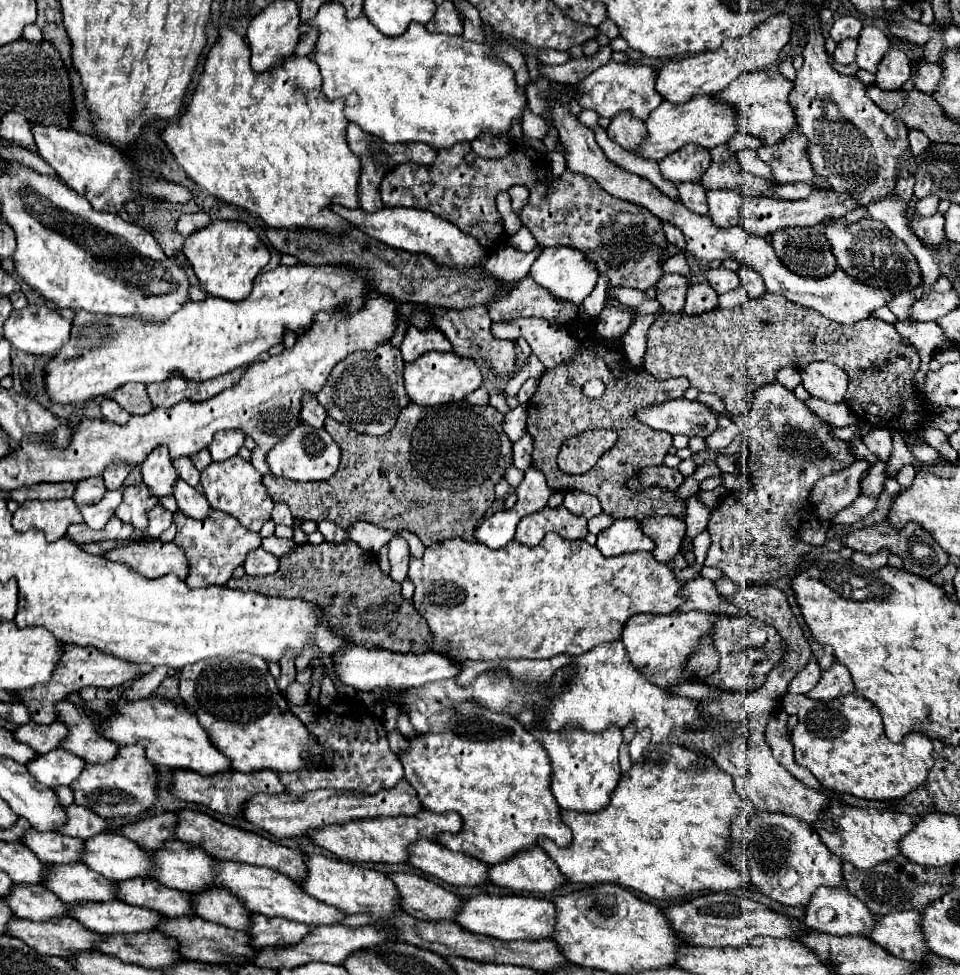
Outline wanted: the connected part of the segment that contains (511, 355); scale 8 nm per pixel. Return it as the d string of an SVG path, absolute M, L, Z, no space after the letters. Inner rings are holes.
M484 305L468 307L462 311L436 307L434 323L436 327L446 335L446 339L452 343L452 353L458 357L470 357L474 361L482 361L492 375L496 377L510 377L516 373L516 343L508 339L496 339L490 331L492 321L488 319L488 311Z

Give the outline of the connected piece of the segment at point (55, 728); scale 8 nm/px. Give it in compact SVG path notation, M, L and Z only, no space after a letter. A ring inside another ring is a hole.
M56 721L52 725L40 725L40 723L28 723L22 725L20 729L14 731L14 737L26 745L30 745L34 751L40 753L48 753L56 747L60 747L60 739L64 739L64 735L68 735L68 727L64 727L64 723Z

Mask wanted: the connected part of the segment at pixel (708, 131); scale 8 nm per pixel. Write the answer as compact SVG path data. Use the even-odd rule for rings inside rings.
M694 95L690 101L680 105L662 101L662 105L656 107L646 119L646 129L648 139L644 145L640 145L640 155L654 161L664 159L688 143L712 149L720 143L728 143L736 133L740 133L736 131L736 111L732 111L728 103L720 103L720 99L714 95Z

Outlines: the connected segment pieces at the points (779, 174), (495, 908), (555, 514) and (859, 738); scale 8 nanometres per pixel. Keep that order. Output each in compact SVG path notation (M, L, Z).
M800 131L788 135L782 143L772 147L760 147L758 157L772 169L772 177L778 183L812 181L816 175L808 163L808 139Z
M476 895L466 899L462 913L456 917L456 923L472 933L488 935L500 941L540 941L552 939L556 929L556 907L548 899L522 897L522 895Z
M564 505L558 509L544 507L538 513L526 515L516 529L516 541L524 545L538 545L550 531L560 533L566 539L584 539L588 535L586 517L570 513Z
M786 693L784 709L800 719L790 737L796 763L810 769L824 787L860 799L896 801L926 783L934 763L932 741L926 735L908 733L900 743L892 743L884 735L880 711L862 695L850 693L830 701L816 701L806 695Z

